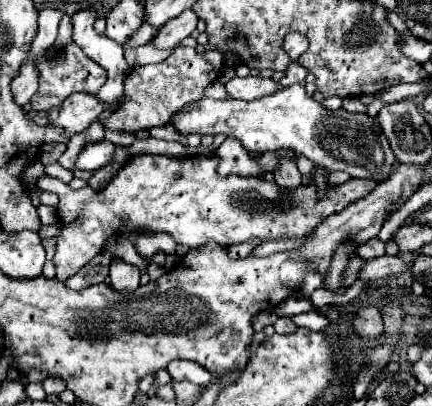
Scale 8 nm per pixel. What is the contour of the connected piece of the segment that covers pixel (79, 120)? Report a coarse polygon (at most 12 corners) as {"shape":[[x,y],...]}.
{"shape":[[73,93],[63,101],[51,125],[69,135],[85,131],[103,111],[119,109],[91,93]]}

